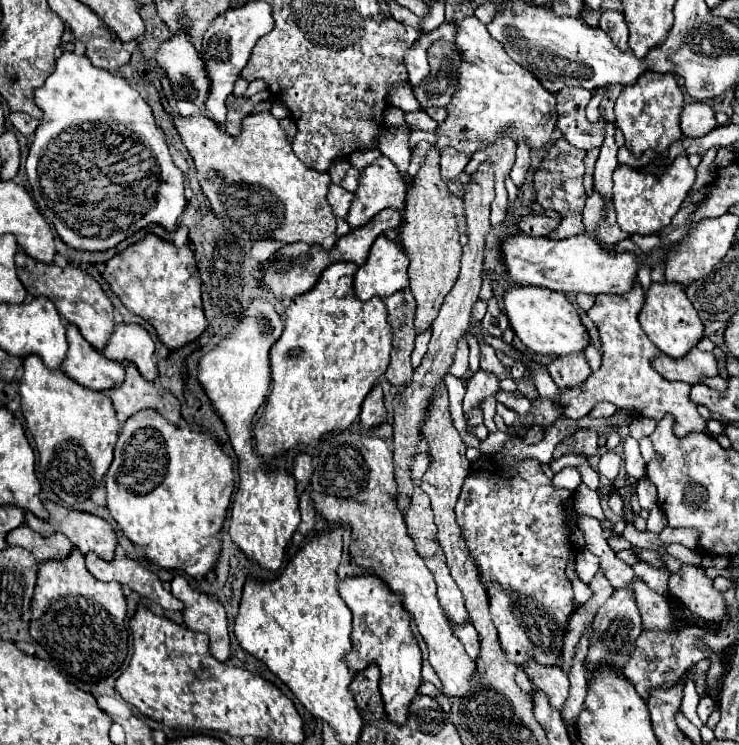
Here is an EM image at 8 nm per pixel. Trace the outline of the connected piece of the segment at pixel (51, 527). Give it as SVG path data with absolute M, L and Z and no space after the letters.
M49 503L49 521L41 521L37 517L33 517L33 513L25 513L25 523L37 531L41 537L49 537L53 533L63 533L65 537L69 537L69 541L83 553L87 555L89 551L97 553L101 559L105 561L113 561L115 557L115 547L117 547L117 535L113 533L111 525L107 521L103 521L101 517L95 517L91 513L81 513L81 511L71 511L65 509L61 505Z

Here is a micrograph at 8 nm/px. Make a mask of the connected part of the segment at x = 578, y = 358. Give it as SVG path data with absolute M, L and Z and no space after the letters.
M583 353L555 357L547 369L549 369L549 375L553 377L553 381L557 383L557 387L563 387L563 389L579 385L591 373L591 367Z

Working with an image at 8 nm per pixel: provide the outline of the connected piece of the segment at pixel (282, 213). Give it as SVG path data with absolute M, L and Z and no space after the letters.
M201 111L193 113L191 117L173 117L173 125L179 131L185 149L193 157L199 185L207 195L207 199L211 201L213 211L223 219L225 227L227 223L231 223L233 227L237 227L237 231L241 229L241 233L233 235L251 239L277 239L283 243L295 241L303 241L309 245L317 243L323 249L331 249L335 245L337 241L335 215L325 199L331 179L327 173L305 167L305 163L295 157L285 129L269 111L243 117L241 133L237 137L227 135Z

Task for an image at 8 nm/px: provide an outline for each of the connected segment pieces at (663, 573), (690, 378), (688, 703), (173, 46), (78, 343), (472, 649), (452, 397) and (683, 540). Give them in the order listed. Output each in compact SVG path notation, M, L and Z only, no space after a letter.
M641 561L641 563L633 565L633 571L637 577L641 577L645 583L649 583L649 587L653 591L657 591L659 595L667 595L667 581L671 575L669 569L657 569L657 567L651 567L645 561Z
M693 347L681 359L673 359L673 357L667 357L661 353L651 363L653 363L653 369L669 381L685 381L685 383L693 385L701 377L717 375L717 361L715 361L713 353L703 353L697 347Z
M689 681L685 683L685 697L683 697L683 715L697 727L703 727L703 721L697 715L697 703L699 703L699 693L695 691L695 683Z
M181 15L179 17L179 33L171 35L169 41L161 43L161 47L157 49L157 55L155 55L155 61L157 65L165 71L169 83L171 83L171 89L173 89L173 97L177 101L191 101L193 105L197 105L201 111L205 111L205 101L209 97L209 87L211 87L211 81L209 81L209 75L205 71L205 63L199 55L199 51L193 47L191 39L189 39L189 27L191 27L191 21Z
M67 325L67 341L69 341L67 359L61 365L61 371L67 377L71 377L73 381L87 389L103 393L125 381L125 367L117 365L117 361L105 359L101 351L93 349L81 337L77 327Z
M449 621L449 625L451 625L451 629L453 629L453 635L463 643L467 655L469 655L471 659L475 659L477 653L479 653L479 645L477 645L477 631L473 629L473 625L469 625L469 623L455 625L455 623L451 623L451 621Z
M445 375L445 385L449 389L449 407L451 407L451 415L453 415L453 423L457 427L457 431L467 433L467 423L463 419L463 395L465 395L465 385L461 379L453 377L453 375Z
M667 527L667 529L663 529L659 539L665 541L665 543L681 543L681 545L689 547L691 551L699 551L699 529L691 529L691 527L673 529L673 527Z

